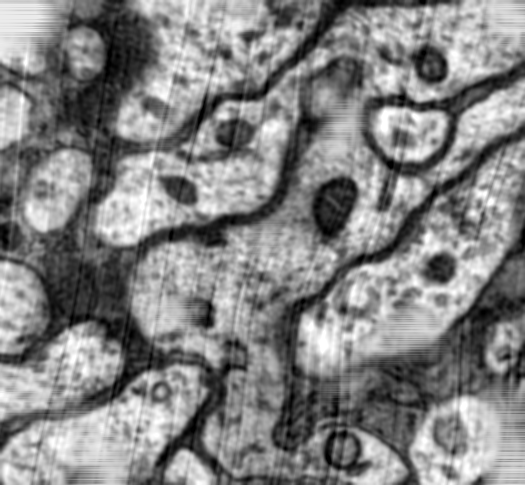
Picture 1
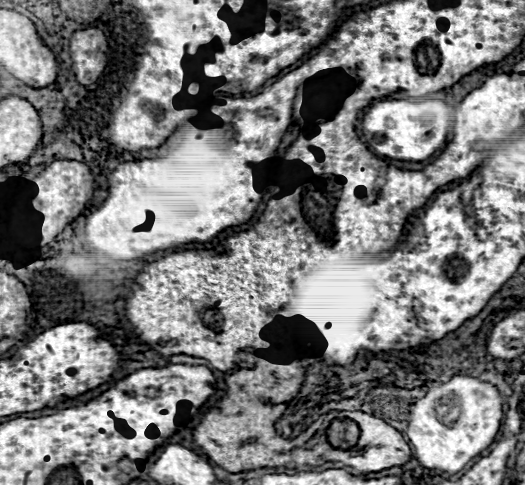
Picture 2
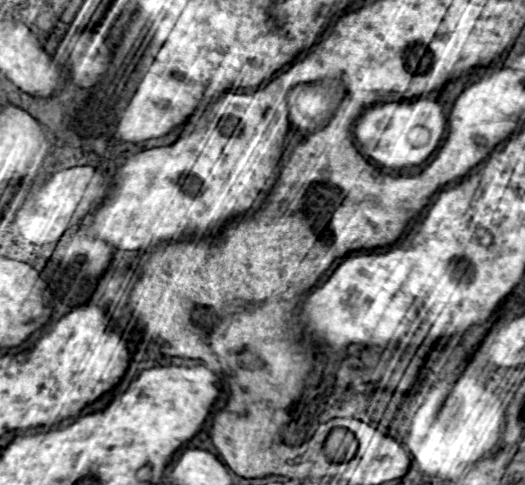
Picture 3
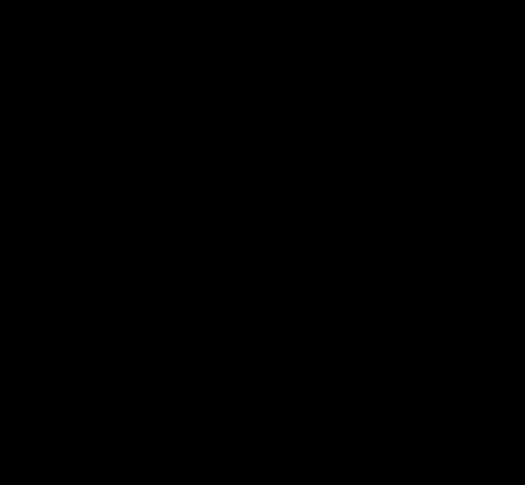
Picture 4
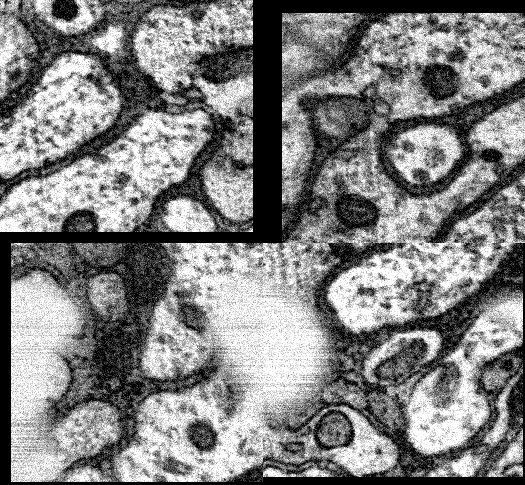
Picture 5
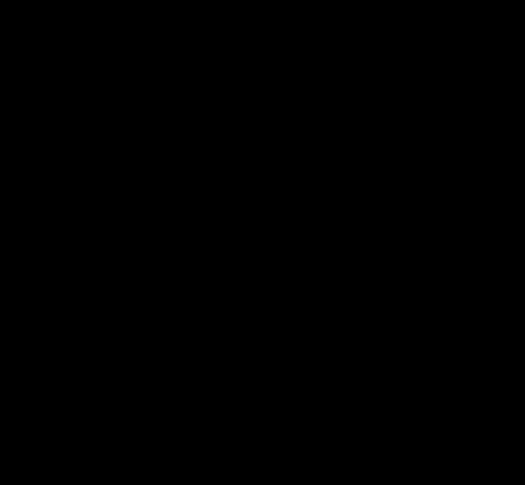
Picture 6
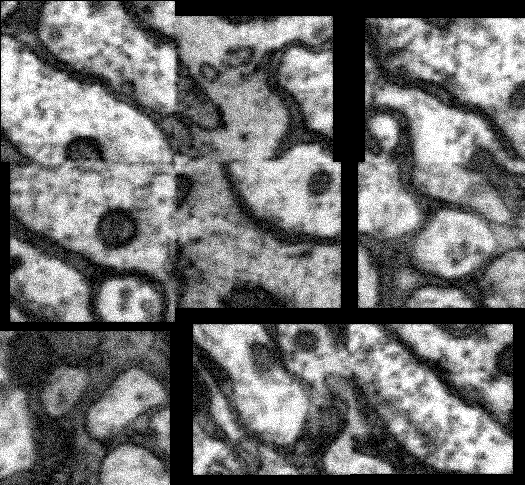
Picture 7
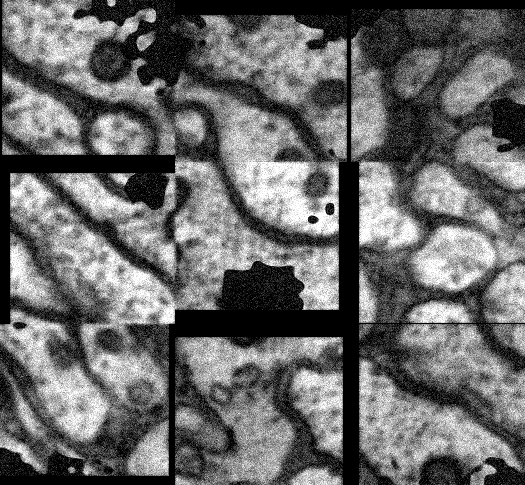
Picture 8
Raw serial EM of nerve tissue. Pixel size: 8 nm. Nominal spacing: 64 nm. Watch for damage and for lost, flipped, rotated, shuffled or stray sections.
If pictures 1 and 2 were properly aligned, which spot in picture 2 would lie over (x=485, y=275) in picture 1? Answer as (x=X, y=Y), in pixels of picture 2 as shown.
(x=499, y=278)

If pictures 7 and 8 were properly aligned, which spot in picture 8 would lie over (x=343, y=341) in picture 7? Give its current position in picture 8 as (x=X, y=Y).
(x=143, y=341)

